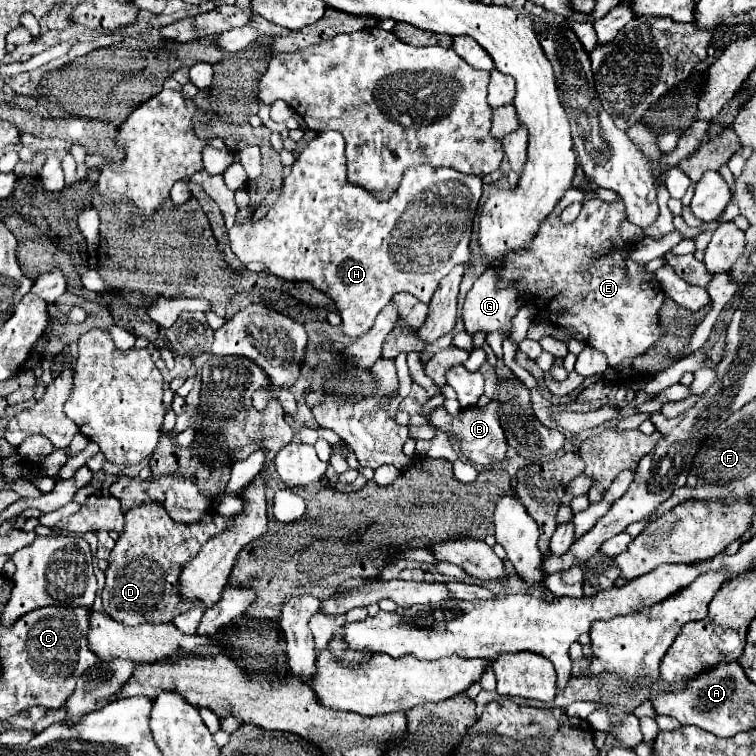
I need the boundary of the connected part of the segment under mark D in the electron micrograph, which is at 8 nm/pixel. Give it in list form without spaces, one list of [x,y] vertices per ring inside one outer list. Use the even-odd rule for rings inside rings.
[[[155,501],[129,509],[125,519],[125,531],[115,543],[109,557],[109,567],[105,571],[107,585],[101,593],[105,613],[123,625],[141,625],[169,623],[171,615],[185,613],[191,607],[201,607],[203,603],[199,599],[185,599],[179,593],[181,569],[211,537],[223,533],[235,519],[219,515],[211,509],[201,521],[185,525],[173,521],[167,509]]]

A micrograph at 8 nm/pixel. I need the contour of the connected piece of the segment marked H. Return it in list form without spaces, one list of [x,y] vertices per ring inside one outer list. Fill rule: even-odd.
[[[325,131],[325,133],[319,133],[305,149],[303,153],[297,157],[297,161],[293,163],[293,171],[291,175],[283,181],[282,195],[275,205],[271,207],[265,217],[259,221],[253,221],[253,219],[247,219],[243,223],[235,223],[231,229],[229,229],[229,245],[231,245],[231,251],[237,255],[237,259],[241,263],[251,263],[251,261],[261,261],[267,265],[267,269],[271,269],[275,275],[283,277],[283,279],[289,279],[289,281],[307,281],[311,283],[315,289],[323,291],[329,299],[335,301],[337,309],[339,309],[339,315],[343,319],[343,331],[345,335],[357,339],[361,337],[363,333],[367,333],[377,317],[377,313],[389,303],[389,299],[399,293],[399,291],[411,291],[417,299],[421,301],[431,301],[439,281],[459,263],[467,263],[473,255],[471,251],[471,233],[473,233],[473,219],[475,219],[475,213],[477,213],[477,207],[479,207],[479,199],[481,199],[481,189],[483,189],[483,183],[481,183],[481,177],[477,175],[463,175],[459,171],[453,171],[453,169],[433,169],[431,165],[417,165],[417,167],[409,167],[405,173],[403,173],[403,179],[401,179],[401,185],[397,189],[395,195],[391,195],[389,199],[385,201],[379,201],[373,193],[365,191],[363,187],[359,185],[353,185],[347,181],[347,159],[345,159],[345,141],[343,141],[343,135],[339,131]]]

